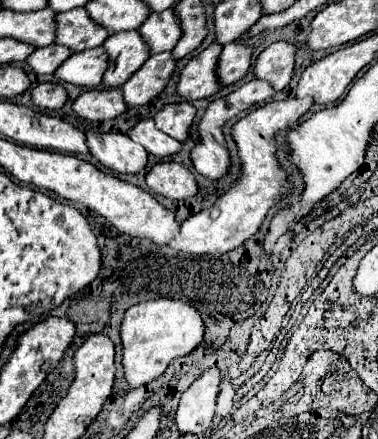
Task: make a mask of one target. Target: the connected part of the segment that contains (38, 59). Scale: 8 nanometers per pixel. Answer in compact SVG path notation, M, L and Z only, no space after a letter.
M51 44L51 46L35 48L33 54L25 62L33 68L35 74L53 74L55 68L59 68L59 64L63 64L63 60L67 60L67 56L71 56L69 48Z

